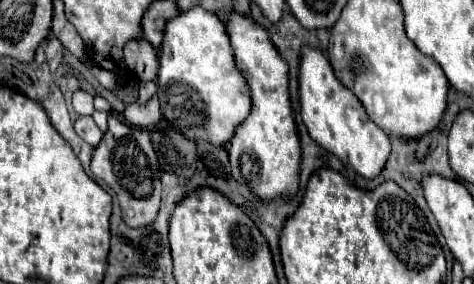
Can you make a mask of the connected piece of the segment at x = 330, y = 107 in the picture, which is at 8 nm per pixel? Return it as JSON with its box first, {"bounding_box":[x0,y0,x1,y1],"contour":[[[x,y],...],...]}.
{"bounding_box":[298,45,390,179],"contour":[[[310,45],[308,49],[304,49],[304,53],[300,53],[298,95],[302,121],[310,137],[318,145],[334,153],[344,165],[350,165],[362,177],[374,179],[388,161],[390,139],[378,125],[374,125],[374,121],[368,121],[364,105],[360,105],[358,97],[344,85],[340,85],[340,81],[332,73],[332,65],[326,55]]]}

